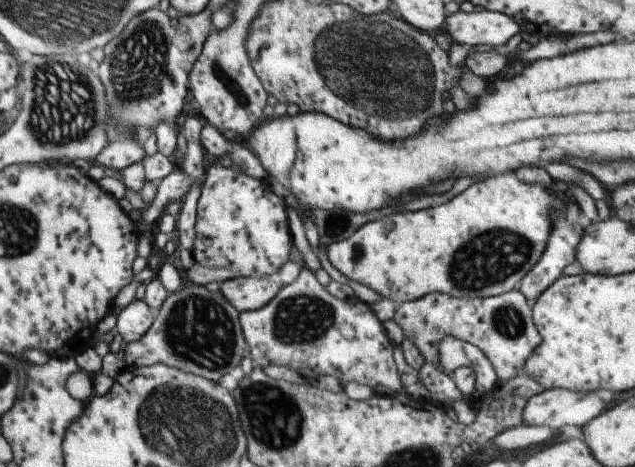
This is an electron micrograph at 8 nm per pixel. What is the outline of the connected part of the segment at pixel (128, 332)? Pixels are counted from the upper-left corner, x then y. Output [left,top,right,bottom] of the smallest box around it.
[116,299,156,343]

